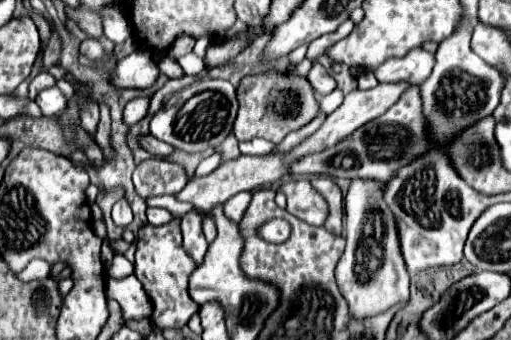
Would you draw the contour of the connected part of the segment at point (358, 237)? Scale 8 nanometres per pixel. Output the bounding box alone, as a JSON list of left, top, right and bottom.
[335,180,409,318]

